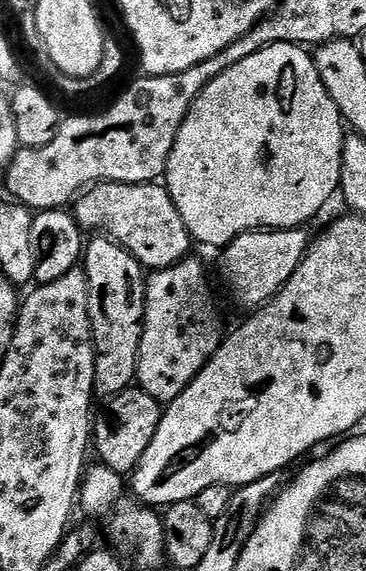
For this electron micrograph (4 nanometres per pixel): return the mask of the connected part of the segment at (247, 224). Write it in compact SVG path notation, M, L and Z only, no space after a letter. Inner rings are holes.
M275 44L250 54L250 58L242 58L238 66L230 66L202 90L202 94L188 111L188 117L182 122L182 130L178 130L174 150L168 159L166 187L172 195L174 206L178 206L178 214L182 214L182 222L186 222L188 233L197 245L209 244L210 247L220 250L231 240L247 232L298 228L307 225L307 220L314 219L327 206L328 199L337 195L342 174L342 146L345 135L346 125L340 117L338 106L334 106L334 98L326 94L326 86L322 86L322 78L318 78L313 53L298 44Z

